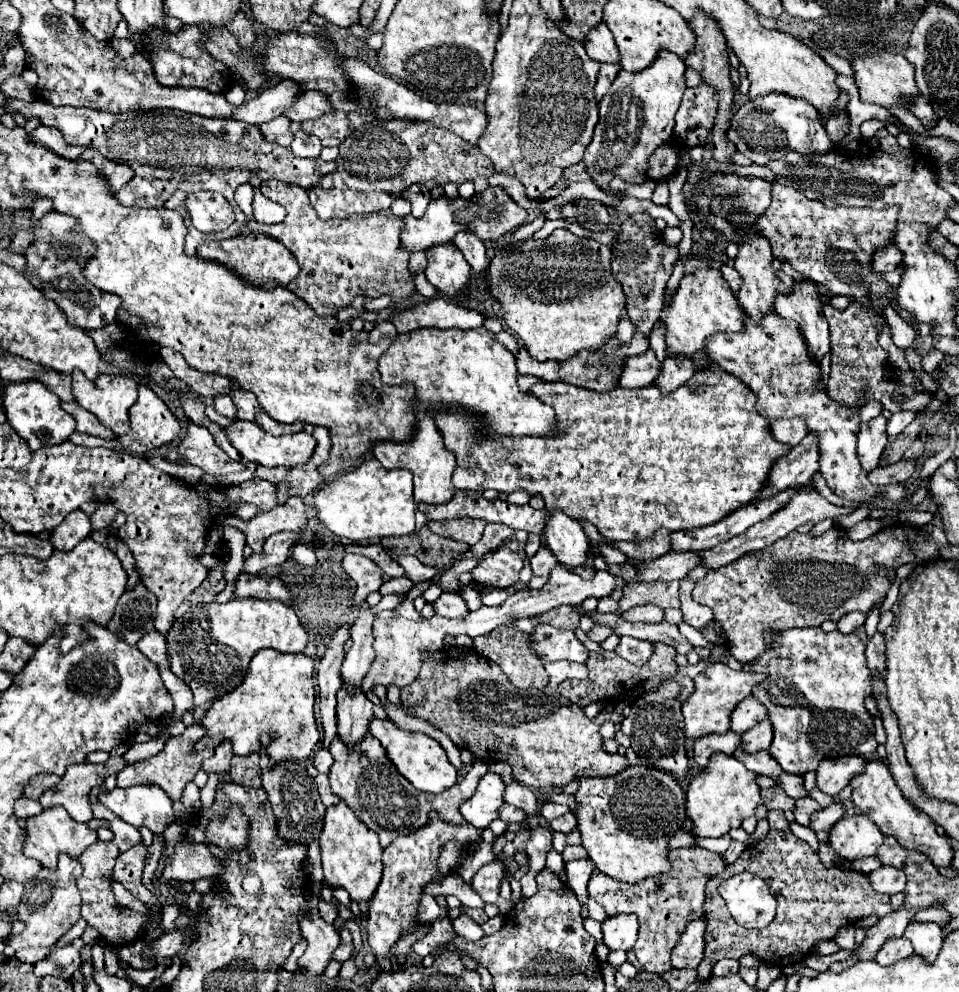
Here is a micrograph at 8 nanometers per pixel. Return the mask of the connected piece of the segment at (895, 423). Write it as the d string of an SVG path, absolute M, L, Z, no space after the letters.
M896 412L896 414L892 414L892 418L888 420L888 426L886 426L888 436L896 438L912 422L912 416L916 416L916 412Z

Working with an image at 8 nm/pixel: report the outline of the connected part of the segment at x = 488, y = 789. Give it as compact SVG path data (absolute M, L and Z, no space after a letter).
M484 774L472 798L460 806L460 814L474 828L488 828L488 824L498 818L498 808L504 804L504 782L498 774Z

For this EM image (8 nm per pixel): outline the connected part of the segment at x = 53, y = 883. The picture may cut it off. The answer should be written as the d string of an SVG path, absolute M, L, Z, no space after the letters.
M60 856L56 872L42 868L34 880L28 880L24 884L22 902L18 904L18 920L26 926L20 934L10 934L6 938L6 944L10 944L14 950L32 946L54 946L80 920L80 892L76 888L76 878L80 876L80 872L82 868L78 860L70 860L70 856Z

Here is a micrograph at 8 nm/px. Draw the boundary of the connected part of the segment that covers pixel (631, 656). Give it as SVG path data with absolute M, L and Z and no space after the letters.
M622 636L620 644L616 646L616 654L622 656L624 660L632 662L632 664L648 662L648 658L652 656L653 651L653 643L638 640L638 638L632 638L632 636Z

